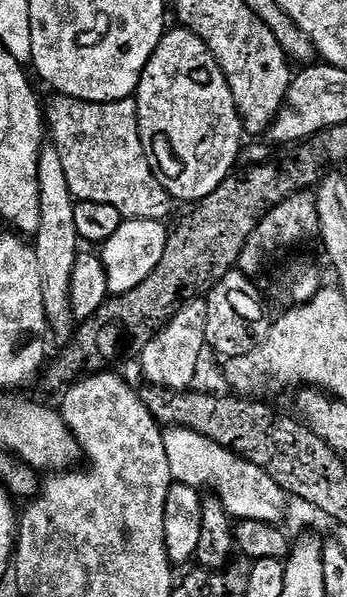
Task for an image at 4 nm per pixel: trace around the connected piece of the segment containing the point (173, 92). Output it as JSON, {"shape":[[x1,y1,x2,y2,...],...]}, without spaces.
{"shape":[[174,27,174,30,171,28,165,32,162,41,159,42,158,48,151,54,146,69,143,70,142,77,139,79,139,85,136,87,134,98,136,101,136,112,138,113,139,136,142,137,143,148,146,149,147,159,150,161,155,176,159,179,159,183,166,189,168,195,173,200,177,202,186,201,188,205,200,202,215,191,215,189,218,189,218,185,222,181,228,179,233,174,244,146,244,139,242,139,242,137,244,138,243,123,237,111,237,105,230,91,229,83,226,81,225,74,222,73,221,66,218,65,217,59,210,53,210,49,205,45,205,42,194,34,193,31]]}

